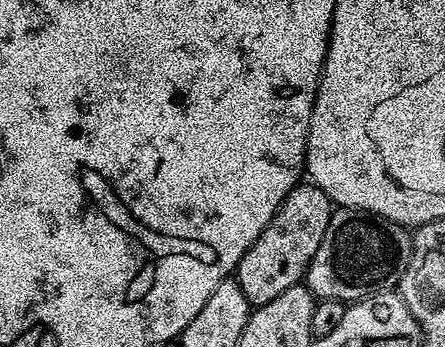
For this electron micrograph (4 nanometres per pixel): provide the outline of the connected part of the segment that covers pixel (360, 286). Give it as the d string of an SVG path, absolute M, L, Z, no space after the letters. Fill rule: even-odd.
M334 209L331 220L327 224L327 232L323 232L323 241L319 244L319 252L311 260L309 270L303 279L313 297L320 300L339 300L346 304L366 298L368 294L379 294L382 290L393 290L409 263L413 239L410 231L397 222L380 218L378 214L365 214L362 210Z

